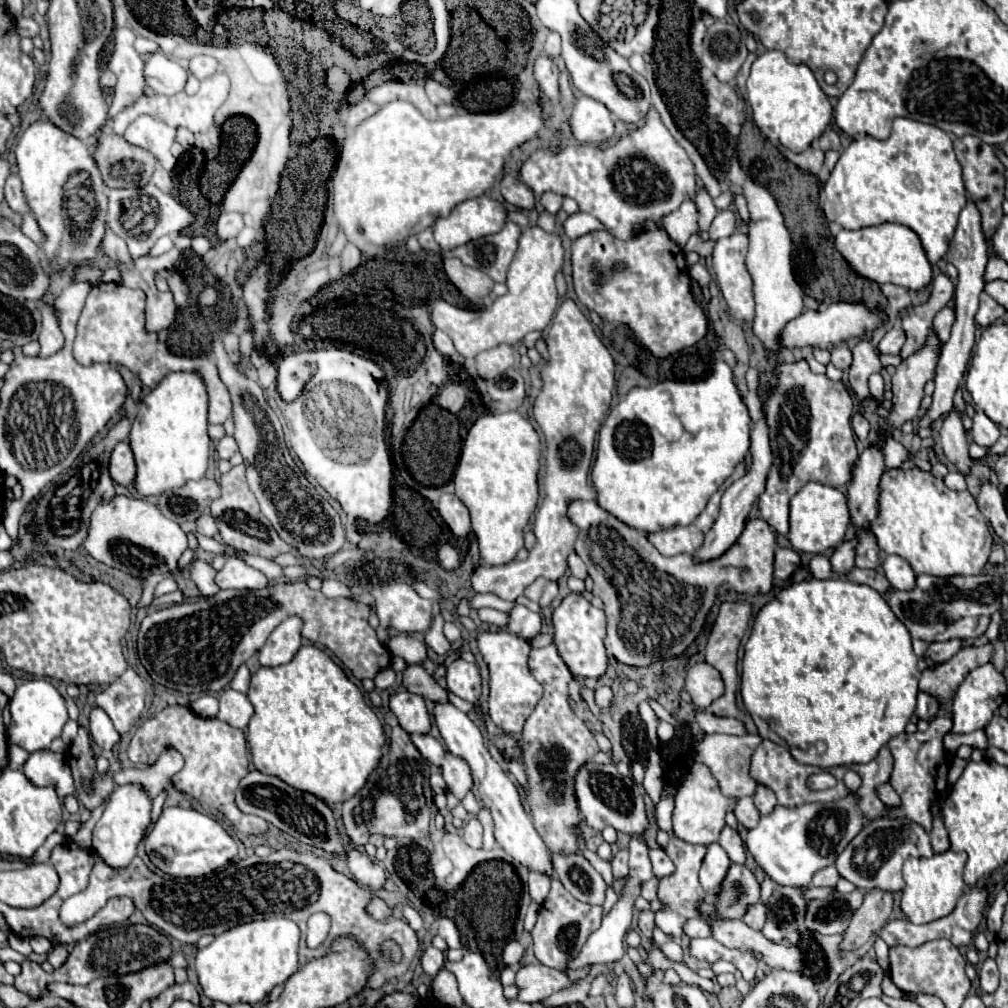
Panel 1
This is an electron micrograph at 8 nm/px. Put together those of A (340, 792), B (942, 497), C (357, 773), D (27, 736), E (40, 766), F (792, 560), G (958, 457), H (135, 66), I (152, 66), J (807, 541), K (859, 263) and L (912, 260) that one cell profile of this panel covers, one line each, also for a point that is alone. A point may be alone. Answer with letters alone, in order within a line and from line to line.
A C
B
D
E
F
G
H
I
J
K L

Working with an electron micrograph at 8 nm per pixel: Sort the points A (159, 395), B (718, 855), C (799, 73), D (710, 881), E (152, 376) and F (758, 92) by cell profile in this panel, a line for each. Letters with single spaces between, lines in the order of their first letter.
A
B D
C F
E

